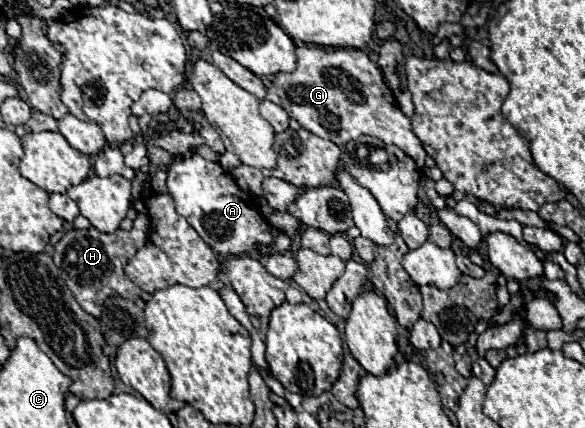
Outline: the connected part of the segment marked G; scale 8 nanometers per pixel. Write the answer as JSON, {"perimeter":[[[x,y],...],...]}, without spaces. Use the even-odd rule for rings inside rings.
{"perimeter":[[[301,45],[297,49],[297,69],[291,73],[277,73],[271,81],[271,87],[267,89],[267,99],[283,107],[291,119],[297,119],[299,125],[323,139],[333,141],[335,145],[343,147],[347,141],[357,139],[361,135],[371,135],[381,139],[383,143],[397,145],[401,151],[405,151],[419,167],[421,179],[419,185],[427,193],[431,205],[435,209],[451,209],[459,215],[469,217],[473,223],[479,225],[483,235],[503,231],[513,235],[519,243],[533,251],[542,262],[545,253],[538,247],[521,239],[521,223],[517,221],[499,221],[491,215],[481,213],[471,201],[463,199],[463,205],[449,205],[447,197],[441,197],[431,181],[429,167],[425,165],[425,149],[421,147],[421,141],[411,129],[409,117],[401,111],[399,103],[395,101],[393,91],[389,91],[387,83],[383,81],[383,75],[379,67],[363,53],[361,49],[321,49],[317,45]]]}

